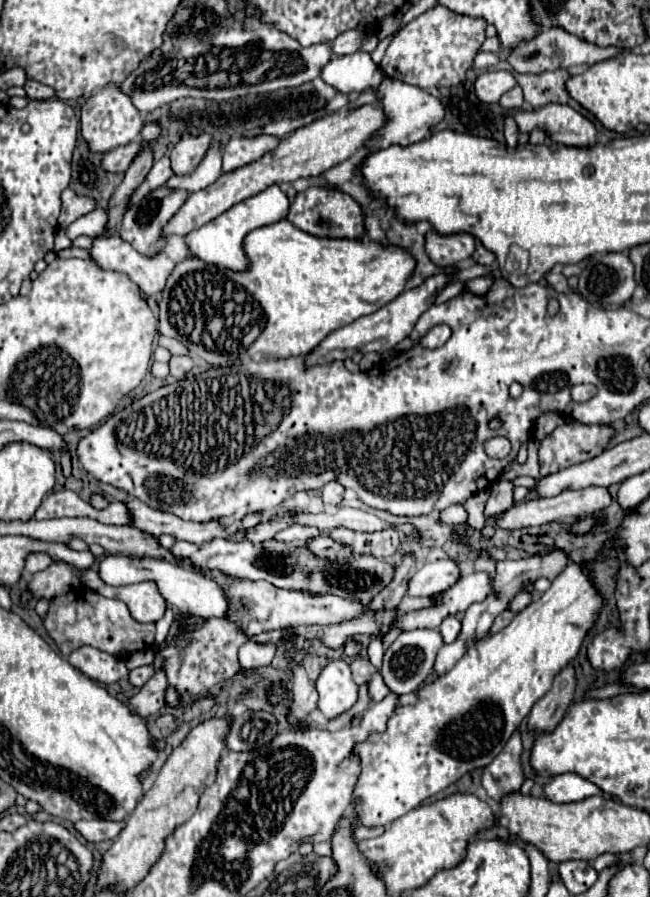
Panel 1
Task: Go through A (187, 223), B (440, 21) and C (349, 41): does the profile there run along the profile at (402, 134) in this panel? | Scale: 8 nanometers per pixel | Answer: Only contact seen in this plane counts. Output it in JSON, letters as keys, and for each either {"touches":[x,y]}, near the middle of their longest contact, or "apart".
{"A":{"touches":[379,128]},"B":{"touches":[408,83]},"C":"apart"}

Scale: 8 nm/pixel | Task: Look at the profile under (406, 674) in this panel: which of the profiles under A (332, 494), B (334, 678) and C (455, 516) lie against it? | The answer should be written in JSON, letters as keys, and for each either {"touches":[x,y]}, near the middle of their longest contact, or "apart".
{"A":"apart","B":"apart","C":"apart"}

